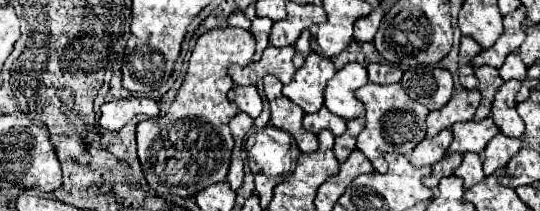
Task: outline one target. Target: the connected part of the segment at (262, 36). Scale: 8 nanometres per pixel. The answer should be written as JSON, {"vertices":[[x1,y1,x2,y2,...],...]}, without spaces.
{"vertices":[[257,17,257,19,253,19,253,25,251,25,251,35,255,37,255,41,257,41,257,51,255,51,255,61,259,61,261,59,261,55,263,55,263,51,265,51,265,47,269,45,269,31,271,31,271,25,273,25,273,21,271,19,261,19,261,17]]}

